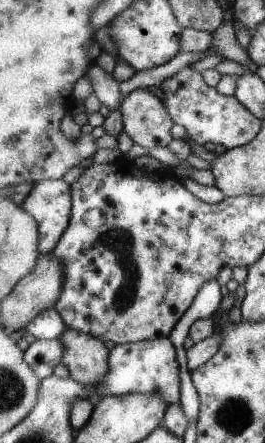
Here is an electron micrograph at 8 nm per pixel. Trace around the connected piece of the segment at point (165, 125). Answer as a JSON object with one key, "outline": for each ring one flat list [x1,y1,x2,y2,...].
{"outline":[[146,88,135,89,129,93,122,99,118,108,122,118,122,131,134,144,140,145,146,150,153,147,166,147,169,144,172,139,169,129,172,127,173,121,162,103,155,96,149,94]]}

